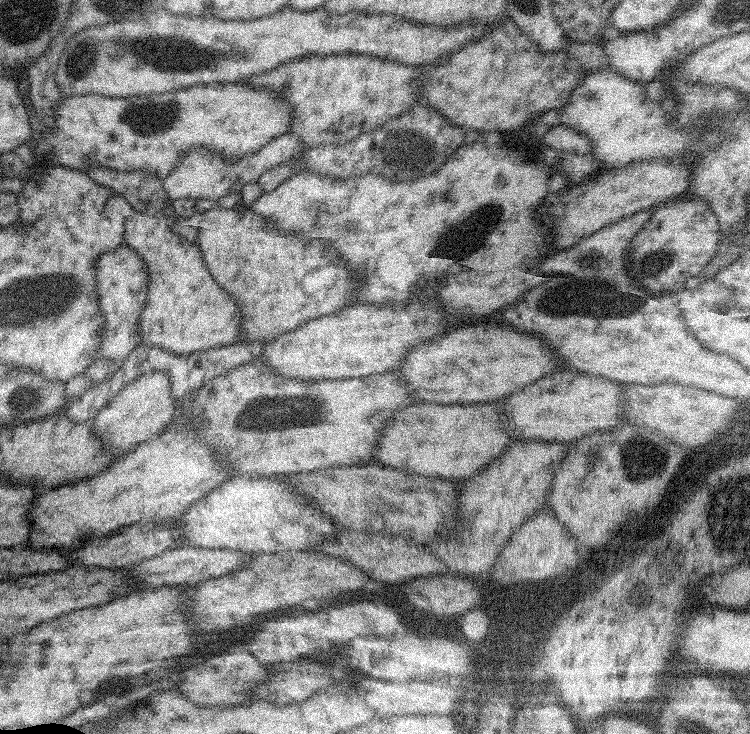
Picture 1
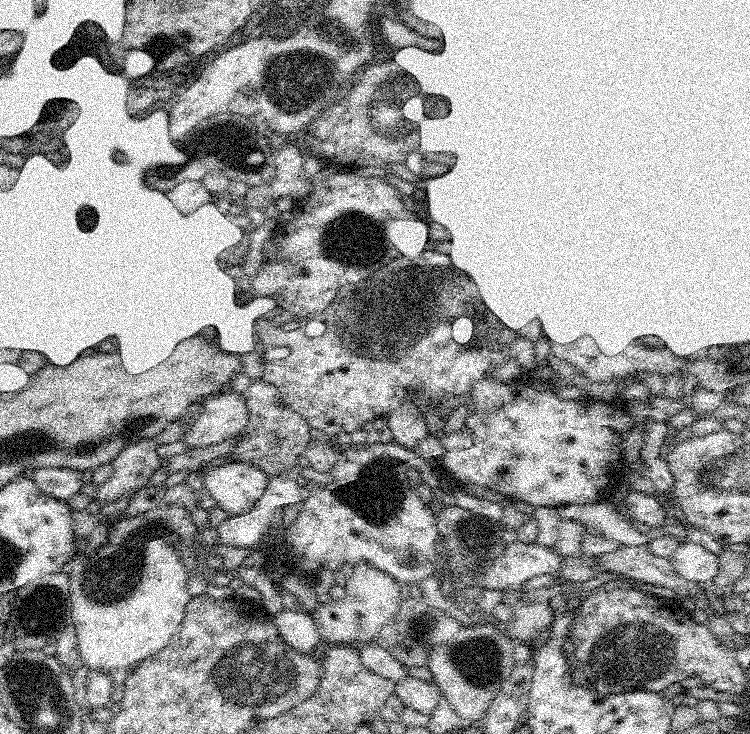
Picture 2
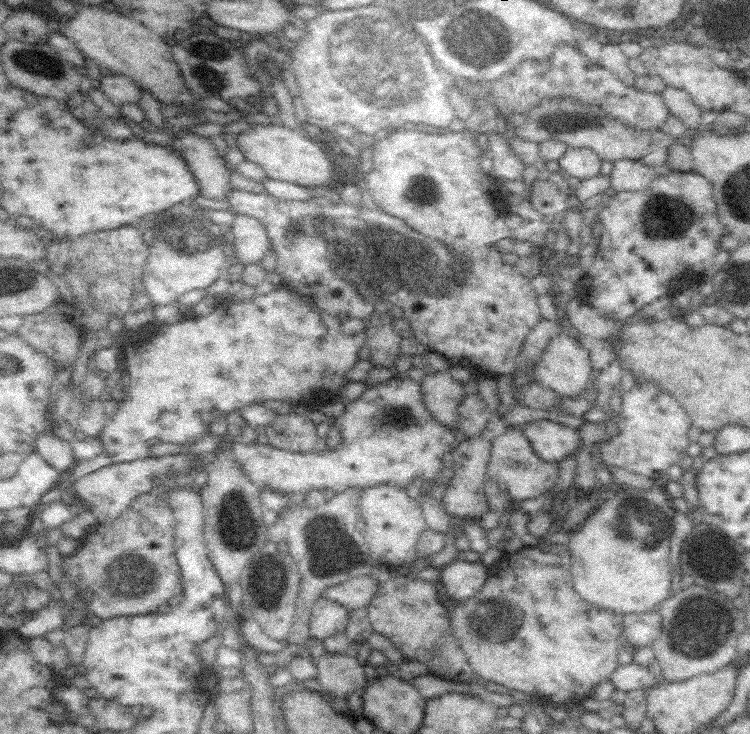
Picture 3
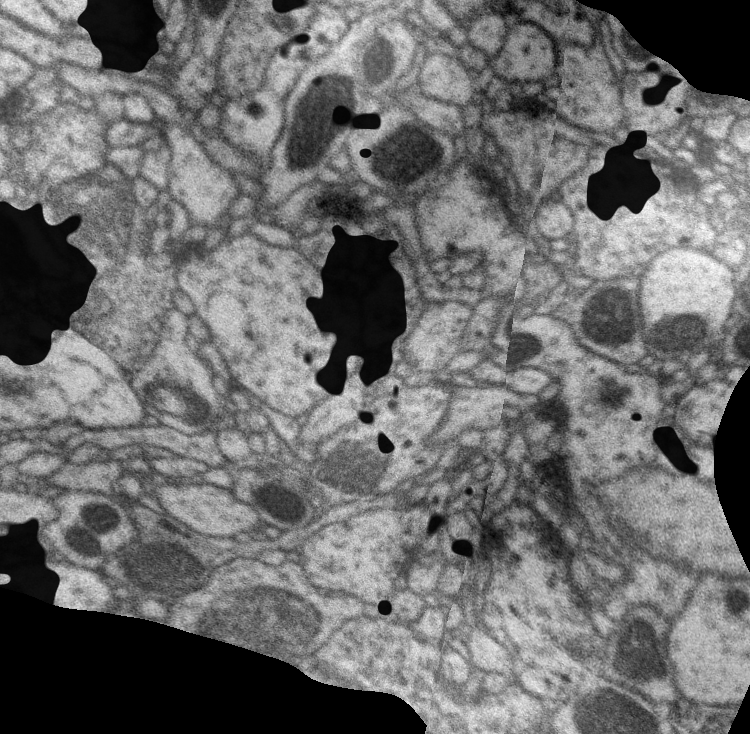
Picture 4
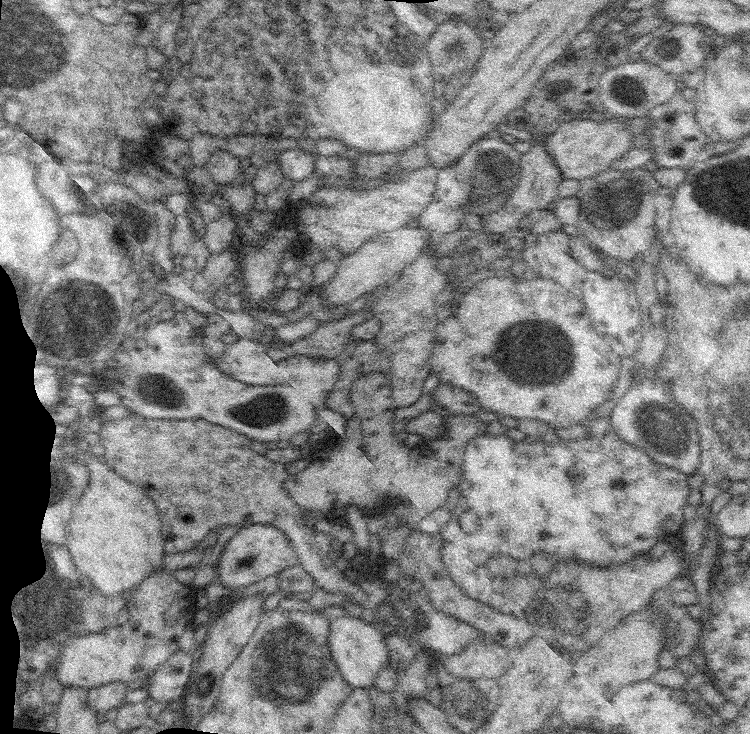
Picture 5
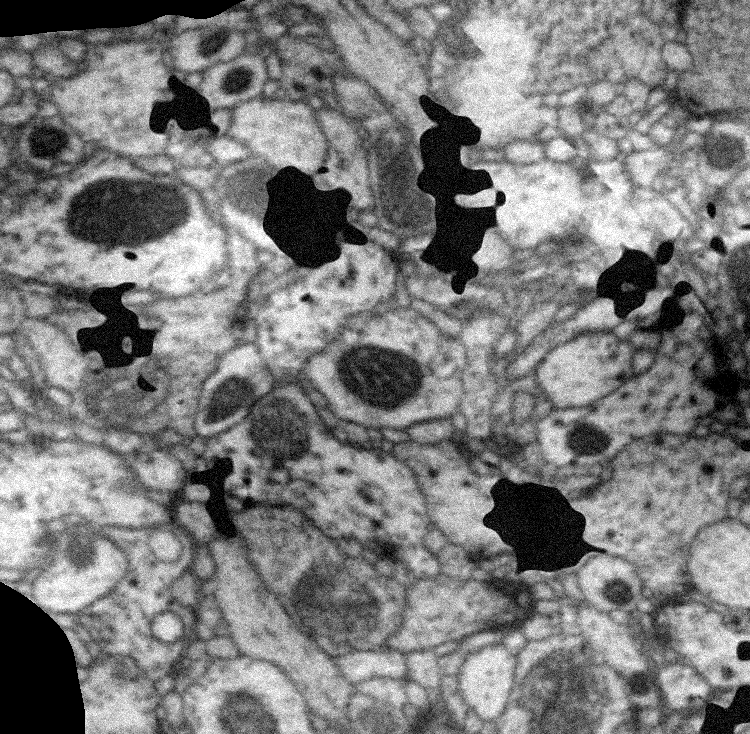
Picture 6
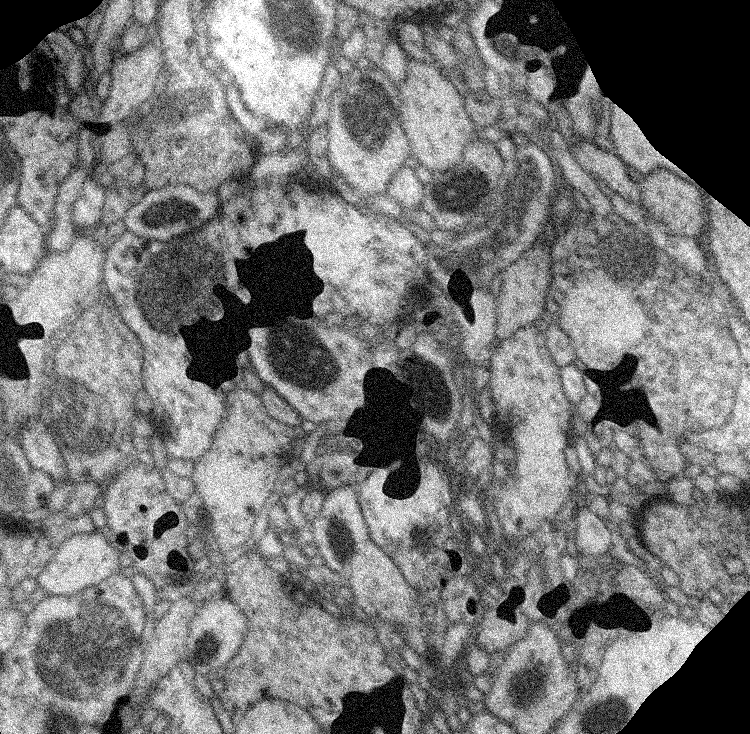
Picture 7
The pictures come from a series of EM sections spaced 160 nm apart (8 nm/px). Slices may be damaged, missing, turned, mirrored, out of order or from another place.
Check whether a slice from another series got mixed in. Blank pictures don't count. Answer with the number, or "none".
1

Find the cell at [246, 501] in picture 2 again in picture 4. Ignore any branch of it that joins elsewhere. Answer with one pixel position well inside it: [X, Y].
[526, 380]

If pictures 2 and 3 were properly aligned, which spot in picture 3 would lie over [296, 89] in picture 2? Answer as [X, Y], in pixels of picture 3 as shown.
[475, 52]

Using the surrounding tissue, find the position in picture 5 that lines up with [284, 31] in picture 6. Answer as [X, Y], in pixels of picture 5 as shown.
[584, 55]

